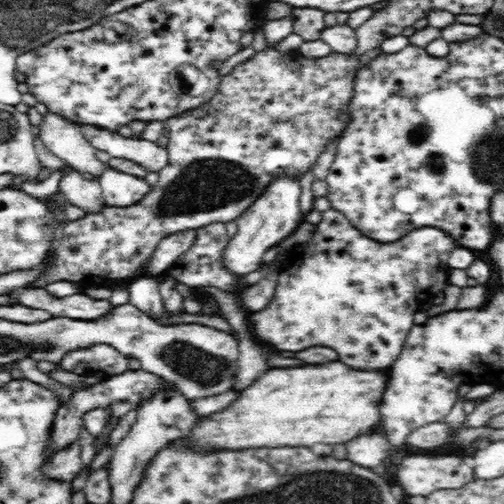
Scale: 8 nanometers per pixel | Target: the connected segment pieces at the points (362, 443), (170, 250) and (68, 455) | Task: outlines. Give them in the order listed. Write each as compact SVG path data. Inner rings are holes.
M380 434L358 436L346 444L348 460L352 460L354 464L364 466L364 468L380 466L388 458L388 448L390 448L390 444L388 444L386 436L380 436Z
M188 230L168 236L159 247L155 249L155 254L148 259L147 272L145 275L160 277L176 259L184 254L196 240L196 231Z
M76 439L74 443L64 447L62 451L56 451L52 458L42 466L42 473L48 479L70 483L81 469L80 445L78 445L78 439Z

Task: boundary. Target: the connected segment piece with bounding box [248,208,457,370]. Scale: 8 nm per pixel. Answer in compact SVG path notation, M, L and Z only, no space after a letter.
M332 208L324 211L321 221L315 225L314 236L306 244L296 244L296 246L287 251L287 254L282 259L282 266L278 270L278 282L271 303L262 310L249 313L248 320L250 320L250 326L252 326L251 330L254 332L254 336L260 342L266 342L272 348L288 350L288 352L298 352L298 350L304 350L304 348L310 348L310 346L328 346L328 348L334 348L338 352L338 358L344 364L348 364L348 366L352 366L356 370L380 370L380 368L392 366L392 362L398 358L398 355L404 348L406 335L410 332L410 328L414 326L414 314L419 311L424 302L431 300L448 283L449 258L452 251L457 248L456 242L447 232L439 228L422 227L409 232L407 236L400 238L396 242L382 244L365 236L363 232L360 232L360 229L357 229L348 220L348 217L343 212Z

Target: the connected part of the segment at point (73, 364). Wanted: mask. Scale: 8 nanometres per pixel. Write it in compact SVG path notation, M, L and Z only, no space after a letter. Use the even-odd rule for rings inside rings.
M94 344L64 354L60 366L68 372L82 376L108 379L128 370L128 357L109 344Z

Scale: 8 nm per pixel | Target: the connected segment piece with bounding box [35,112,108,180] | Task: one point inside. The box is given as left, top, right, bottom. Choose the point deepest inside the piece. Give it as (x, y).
(63, 137)

